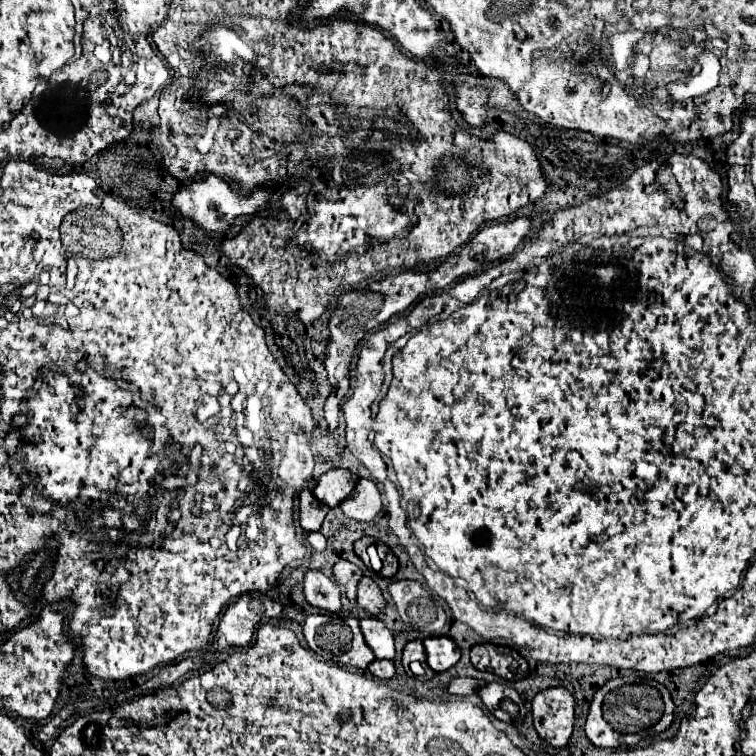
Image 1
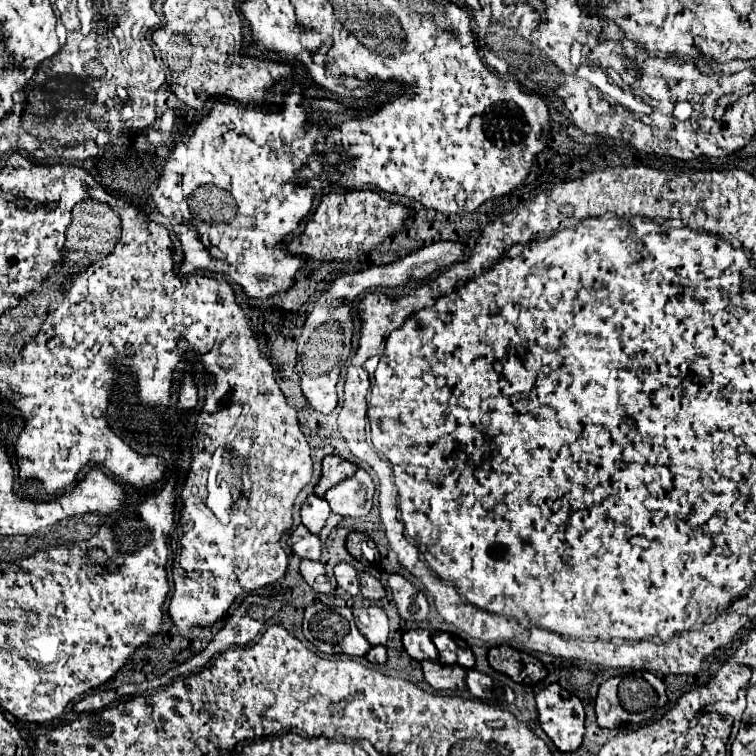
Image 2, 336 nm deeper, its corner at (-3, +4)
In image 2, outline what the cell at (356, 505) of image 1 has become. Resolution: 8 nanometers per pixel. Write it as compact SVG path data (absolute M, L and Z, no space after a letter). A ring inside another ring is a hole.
M358 469L352 477L334 485L324 499L330 503L332 513L344 517L364 517L372 509L374 481L364 469Z

